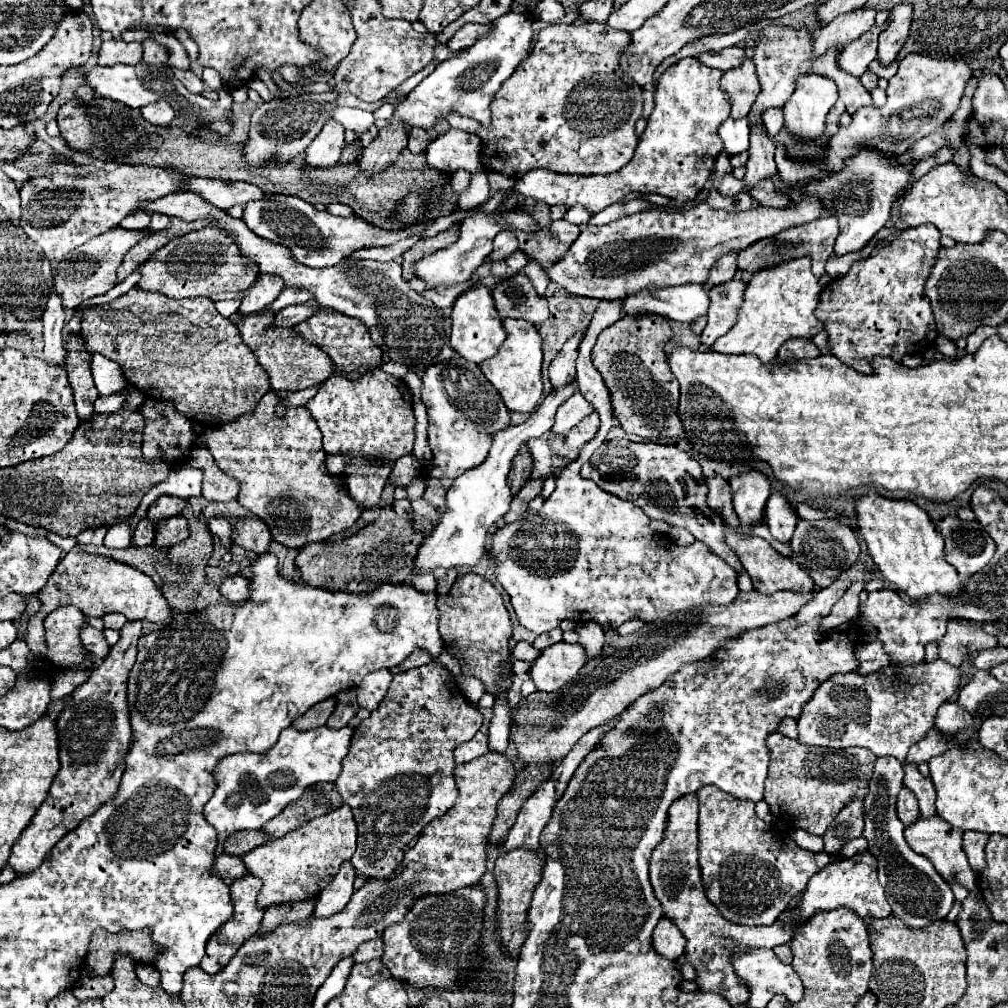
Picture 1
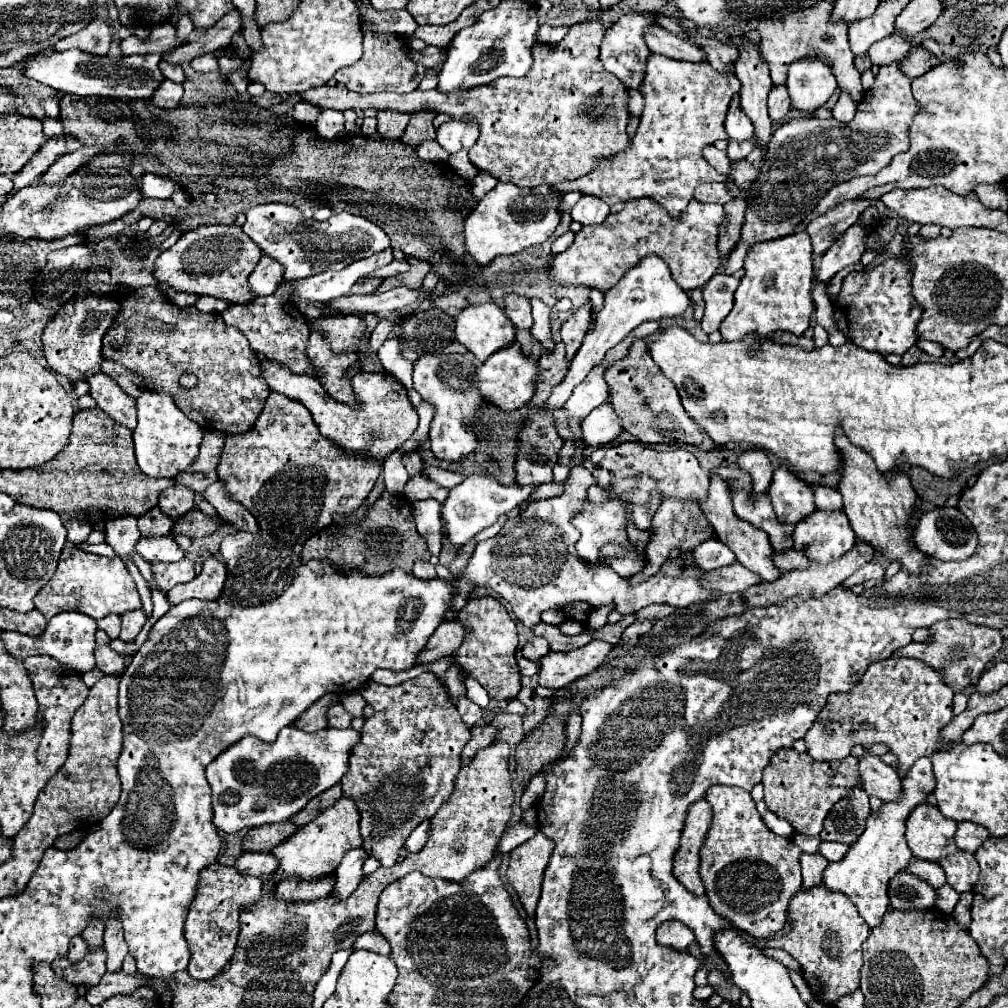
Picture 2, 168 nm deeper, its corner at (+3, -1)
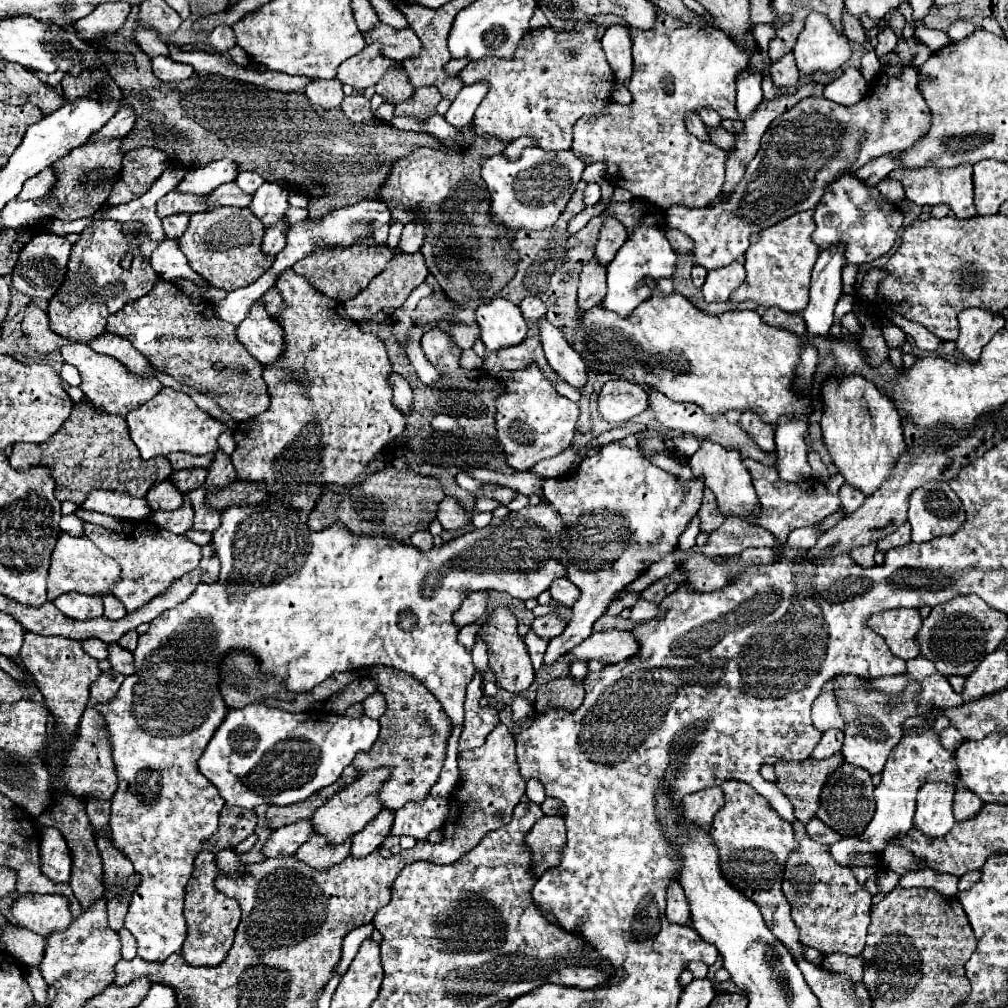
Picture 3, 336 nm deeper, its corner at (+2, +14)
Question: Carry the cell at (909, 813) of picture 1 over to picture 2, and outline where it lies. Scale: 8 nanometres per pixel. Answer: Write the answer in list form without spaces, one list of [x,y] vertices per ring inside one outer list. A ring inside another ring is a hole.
[[[862,756],[858,772],[864,782],[864,790],[870,796],[878,796],[884,802],[898,802],[902,798],[902,780],[896,770],[884,764],[878,756]]]

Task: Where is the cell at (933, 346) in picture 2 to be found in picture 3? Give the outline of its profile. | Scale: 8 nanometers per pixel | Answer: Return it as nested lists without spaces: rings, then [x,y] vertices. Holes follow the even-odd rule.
[[[899,313],[891,315],[891,321],[893,321],[899,329],[903,329],[903,333],[905,333],[907,337],[911,337],[911,339],[915,341],[915,345],[917,345],[919,349],[923,349],[923,351],[935,351],[937,345],[941,343],[939,337],[935,337],[935,335],[933,335],[931,331],[927,331],[923,325],[913,323],[913,321],[905,319],[905,317],[899,315]]]

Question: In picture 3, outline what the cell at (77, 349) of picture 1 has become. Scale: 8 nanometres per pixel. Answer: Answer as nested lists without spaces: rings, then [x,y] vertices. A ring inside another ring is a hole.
[[[93,217],[93,223],[79,233],[81,239],[73,243],[65,281],[49,301],[51,327],[55,333],[67,337],[73,343],[93,341],[97,333],[105,331],[105,321],[111,313],[117,313],[127,301],[147,295],[159,281],[157,273],[149,265],[149,259],[139,251],[137,245],[131,245],[125,239],[121,225],[123,223],[109,221],[107,217]],[[127,251],[133,253],[131,269],[123,269],[119,265]]]

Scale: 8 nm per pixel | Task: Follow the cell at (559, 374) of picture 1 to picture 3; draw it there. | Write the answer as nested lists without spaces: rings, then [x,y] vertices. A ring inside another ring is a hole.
[[[593,257],[583,265],[581,271],[579,297],[577,297],[579,313],[597,305],[605,297],[605,293],[607,293],[607,267],[601,265],[597,257]]]

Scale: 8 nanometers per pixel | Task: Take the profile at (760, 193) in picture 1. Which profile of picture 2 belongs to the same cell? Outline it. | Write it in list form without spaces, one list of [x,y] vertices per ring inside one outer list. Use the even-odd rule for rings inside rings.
[[[740,160],[740,162],[734,162],[734,164],[732,164],[730,178],[732,178],[732,182],[734,182],[742,192],[750,192],[754,180],[758,178],[758,170],[756,170],[752,164],[748,164],[746,160]]]

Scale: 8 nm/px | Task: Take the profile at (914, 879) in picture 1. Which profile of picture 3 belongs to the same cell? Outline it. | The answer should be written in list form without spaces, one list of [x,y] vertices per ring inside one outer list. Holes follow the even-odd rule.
[[[883,871],[883,873],[879,875],[879,879],[877,879],[879,893],[883,893],[883,895],[891,893],[897,883],[899,883],[899,875],[897,875],[897,873],[893,873],[893,871]]]

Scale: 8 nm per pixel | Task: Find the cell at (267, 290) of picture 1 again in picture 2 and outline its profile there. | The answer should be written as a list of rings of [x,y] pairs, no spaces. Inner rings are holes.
[[[262,256],[258,266],[254,268],[254,272],[250,274],[248,284],[250,284],[250,290],[254,296],[270,296],[278,290],[282,280],[284,280],[282,266],[276,260]]]

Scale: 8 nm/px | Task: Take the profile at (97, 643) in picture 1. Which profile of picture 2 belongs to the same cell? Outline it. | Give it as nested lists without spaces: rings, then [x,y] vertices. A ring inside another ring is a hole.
[[[108,644],[96,646],[94,656],[96,656],[96,668],[102,670],[104,674],[122,674],[126,668],[126,660],[120,654],[116,654]]]

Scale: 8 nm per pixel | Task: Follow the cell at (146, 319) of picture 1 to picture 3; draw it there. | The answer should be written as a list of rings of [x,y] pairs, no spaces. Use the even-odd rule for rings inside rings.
[[[159,279],[151,289],[151,293],[147,293],[141,299],[129,301],[121,311],[107,317],[107,331],[127,337],[133,343],[133,347],[139,349],[155,369],[165,371],[179,383],[195,387],[203,395],[219,397],[219,407],[227,411],[235,421],[247,421],[269,409],[271,399],[267,385],[261,377],[263,365],[255,361],[255,357],[251,357],[247,349],[243,349],[243,345],[239,345],[235,337],[235,325],[217,319],[213,313],[213,305],[207,301],[191,305],[191,299],[185,293],[181,293],[181,289],[177,289],[171,281]]]

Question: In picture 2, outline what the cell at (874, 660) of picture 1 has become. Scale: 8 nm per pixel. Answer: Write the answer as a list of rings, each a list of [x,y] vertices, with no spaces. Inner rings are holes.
[[[952,618],[952,620],[940,620],[938,624],[934,624],[930,628],[928,642],[922,642],[922,644],[910,642],[906,648],[900,648],[896,654],[906,658],[918,658],[918,660],[924,660],[924,664],[938,668],[938,672],[942,672],[944,676],[944,682],[950,684],[954,692],[960,692],[968,684],[975,684],[982,670],[986,668],[986,664],[998,654],[1002,642],[1004,638],[1000,630],[976,626],[962,618]]]

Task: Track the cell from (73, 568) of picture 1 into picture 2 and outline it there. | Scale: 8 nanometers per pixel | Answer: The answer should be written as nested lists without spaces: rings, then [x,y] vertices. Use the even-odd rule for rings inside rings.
[[[66,544],[52,580],[38,592],[34,604],[46,620],[64,610],[76,610],[92,616],[94,620],[100,620],[112,612],[124,614],[128,610],[138,610],[142,606],[142,600],[130,572],[126,570],[126,564],[118,556],[106,558],[88,554],[74,544]]]

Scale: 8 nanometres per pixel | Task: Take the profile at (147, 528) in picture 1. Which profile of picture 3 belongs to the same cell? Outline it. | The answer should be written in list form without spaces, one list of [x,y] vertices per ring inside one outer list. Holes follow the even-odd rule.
[[[165,479],[159,485],[151,487],[145,499],[147,503],[151,503],[153,511],[169,511],[169,509],[177,509],[183,503],[183,493],[179,493],[179,489],[171,479]]]

